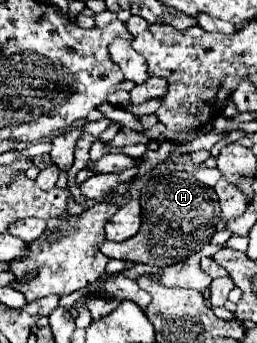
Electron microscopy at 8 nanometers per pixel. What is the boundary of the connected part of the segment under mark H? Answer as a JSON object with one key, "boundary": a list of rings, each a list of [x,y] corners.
{"boundary":[[[155,167],[147,177],[147,183],[141,187],[139,203],[143,211],[141,231],[123,243],[105,241],[101,251],[107,257],[145,263],[151,267],[167,267],[201,251],[219,225],[219,201],[215,201],[215,191],[199,183],[187,171]]]}

